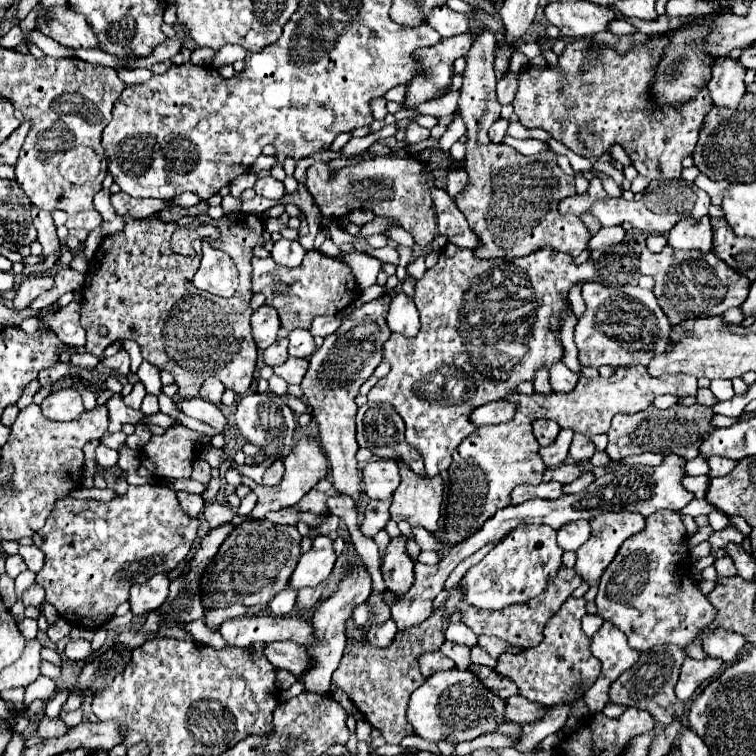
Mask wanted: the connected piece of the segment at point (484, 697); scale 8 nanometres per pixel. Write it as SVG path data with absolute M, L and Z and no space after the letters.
M439 671L431 675L413 695L407 709L407 721L413 725L415 733L423 739L437 743L441 739L451 739L453 743L475 739L485 733L493 733L503 717L503 699L497 699L491 691L485 691L485 685L477 681L471 671Z

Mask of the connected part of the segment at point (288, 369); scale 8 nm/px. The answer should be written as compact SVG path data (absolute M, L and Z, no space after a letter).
M287 357L287 361L281 363L281 365L275 365L273 371L275 371L275 375L283 377L287 383L297 383L299 385L301 379L303 379L303 375L305 375L305 371L307 371L307 367L309 367L307 359Z

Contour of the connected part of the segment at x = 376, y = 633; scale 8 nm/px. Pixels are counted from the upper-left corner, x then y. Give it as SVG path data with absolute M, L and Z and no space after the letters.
M391 617L385 623L373 623L369 633L367 633L367 639L373 641L375 645L379 645L379 647L385 647L385 645L391 643L395 633L397 633L397 625L393 623L393 617Z

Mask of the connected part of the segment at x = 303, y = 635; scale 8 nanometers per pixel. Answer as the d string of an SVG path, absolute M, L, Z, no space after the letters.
M245 615L227 619L219 631L233 647L249 647L257 641L271 643L277 639L293 639L299 645L313 641L313 627L309 627L309 621L279 615Z

